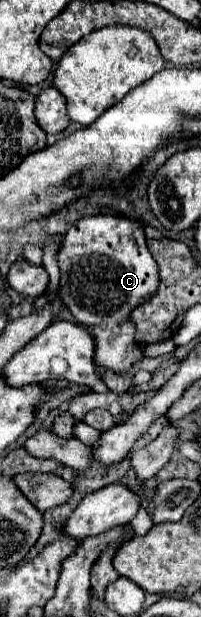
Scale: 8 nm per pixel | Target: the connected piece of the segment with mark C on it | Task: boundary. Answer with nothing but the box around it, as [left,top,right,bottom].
[57,216,159,376]

